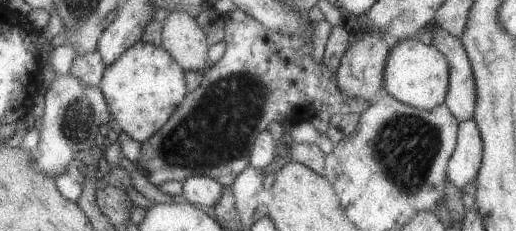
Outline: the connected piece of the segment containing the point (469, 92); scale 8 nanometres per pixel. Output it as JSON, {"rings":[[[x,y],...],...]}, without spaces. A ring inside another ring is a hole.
{"rings":[[[436,24],[429,31],[433,46],[445,55],[449,64],[449,88],[444,103],[458,121],[471,120],[477,104],[477,86],[463,42]]]}

